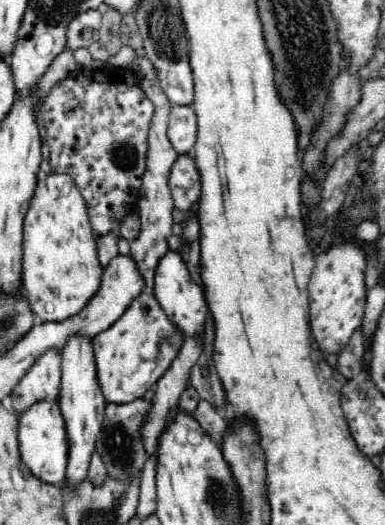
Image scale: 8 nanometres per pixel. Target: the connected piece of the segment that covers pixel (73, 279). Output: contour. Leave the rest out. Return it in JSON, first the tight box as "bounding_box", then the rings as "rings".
{"bounding_box":[23,172,103,323],"rings":[[[52,172],[45,177],[39,175],[32,194],[23,221],[23,297],[27,299],[30,312],[38,323],[60,322],[79,313],[79,310],[93,299],[101,287],[103,267],[100,266],[97,257],[95,240],[89,226],[87,206],[72,175],[66,172]]]}

